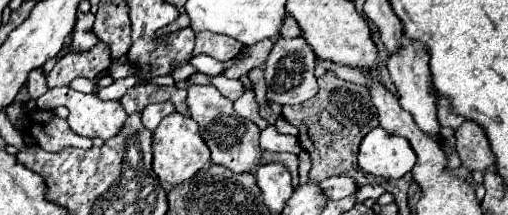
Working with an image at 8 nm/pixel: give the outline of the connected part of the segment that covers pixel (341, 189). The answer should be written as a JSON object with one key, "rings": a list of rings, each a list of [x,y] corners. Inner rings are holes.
{"rings":[[[346,175],[328,177],[320,183],[320,187],[324,189],[324,195],[328,195],[328,199],[342,199],[342,197],[348,197],[348,195],[358,191],[356,181],[352,177],[346,177]]]}

